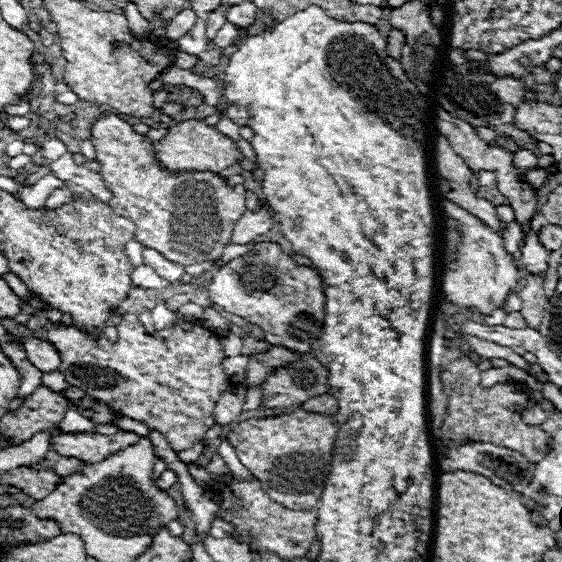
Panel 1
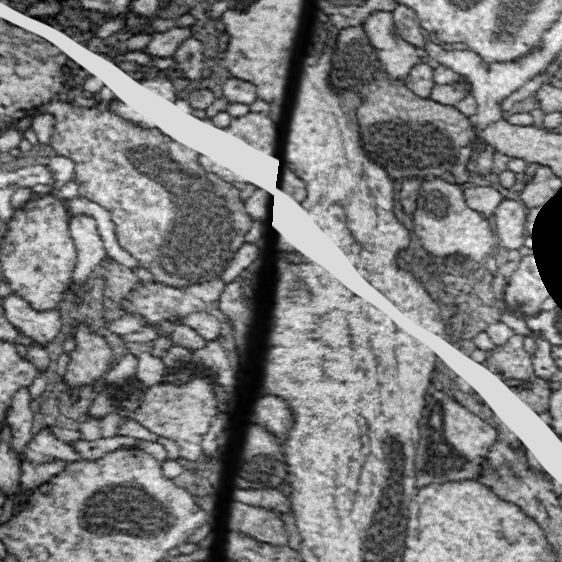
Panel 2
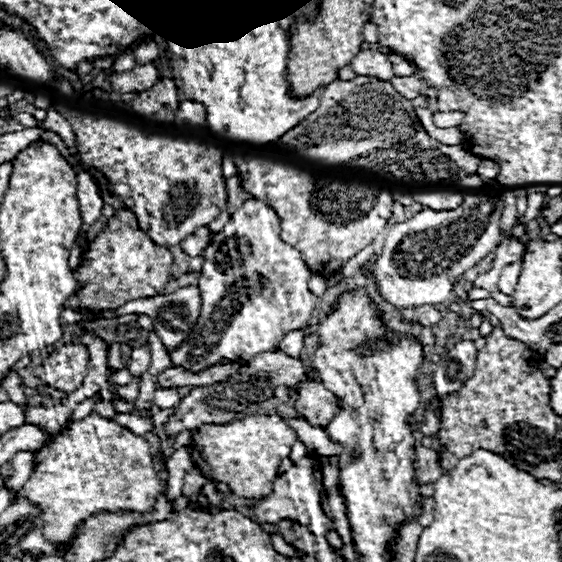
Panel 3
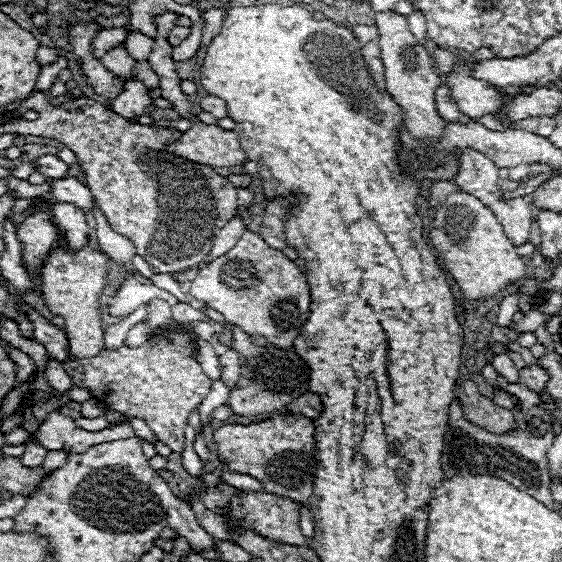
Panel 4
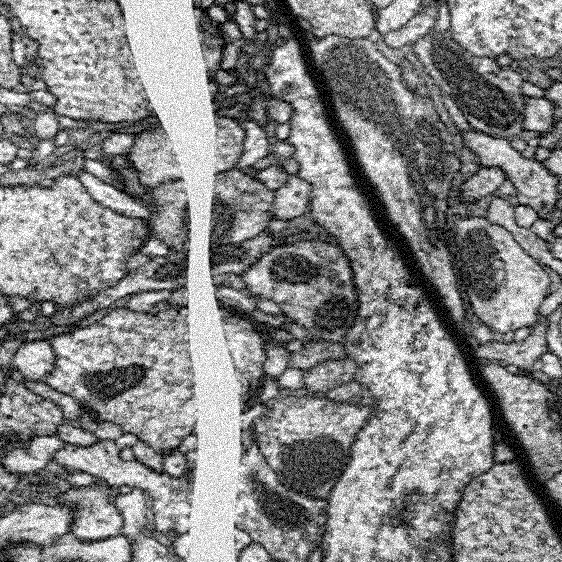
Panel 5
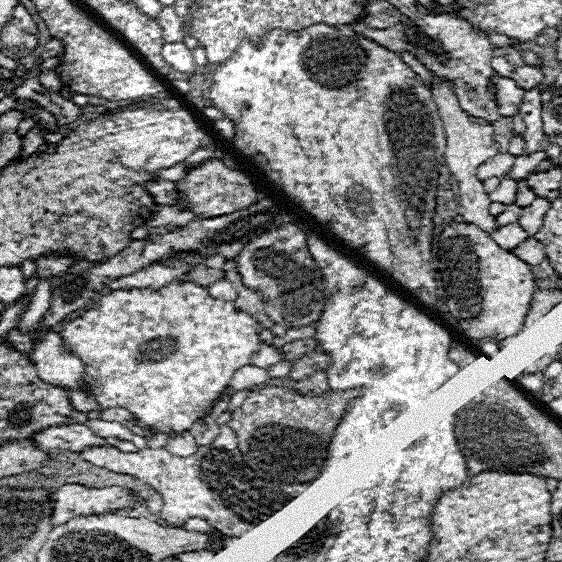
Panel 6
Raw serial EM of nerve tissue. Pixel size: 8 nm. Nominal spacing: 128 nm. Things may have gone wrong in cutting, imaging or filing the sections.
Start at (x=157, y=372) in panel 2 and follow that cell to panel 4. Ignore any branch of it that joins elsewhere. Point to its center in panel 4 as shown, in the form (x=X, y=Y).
(x=139, y=335)

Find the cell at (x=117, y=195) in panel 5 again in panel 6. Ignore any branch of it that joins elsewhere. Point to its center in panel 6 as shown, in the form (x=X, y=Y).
(x=165, y=192)

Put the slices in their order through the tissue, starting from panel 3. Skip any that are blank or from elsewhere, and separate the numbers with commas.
3, 2, 4, 1, 5, 6

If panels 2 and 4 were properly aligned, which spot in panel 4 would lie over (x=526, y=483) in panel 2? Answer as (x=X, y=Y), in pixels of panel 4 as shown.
(x=548, y=473)

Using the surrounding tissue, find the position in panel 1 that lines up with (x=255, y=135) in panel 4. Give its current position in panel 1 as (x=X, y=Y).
(x=268, y=136)

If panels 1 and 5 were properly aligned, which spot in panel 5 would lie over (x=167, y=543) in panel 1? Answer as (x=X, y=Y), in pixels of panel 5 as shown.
(x=146, y=542)

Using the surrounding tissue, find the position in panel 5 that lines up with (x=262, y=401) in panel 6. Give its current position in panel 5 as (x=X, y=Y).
(x=296, y=409)

